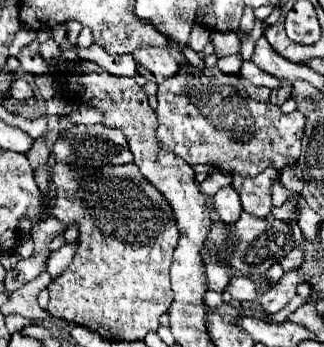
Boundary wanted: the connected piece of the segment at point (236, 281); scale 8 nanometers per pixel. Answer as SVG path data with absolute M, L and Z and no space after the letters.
M234 275L226 285L226 291L238 301L254 301L256 299L256 283L250 277Z

